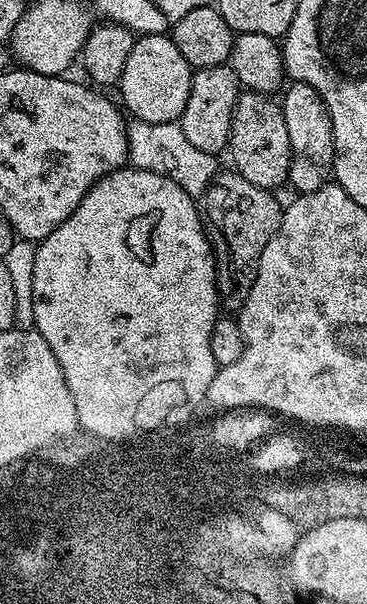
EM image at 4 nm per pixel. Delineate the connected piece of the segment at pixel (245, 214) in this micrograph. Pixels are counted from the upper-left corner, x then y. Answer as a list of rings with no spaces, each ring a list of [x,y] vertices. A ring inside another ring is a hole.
[[[218,173],[209,183],[203,195],[203,214],[213,221],[213,226],[221,230],[225,237],[225,246],[229,249],[229,258],[241,270],[252,271],[257,257],[279,228],[283,213],[282,203],[277,203],[270,191],[256,187],[243,176],[234,173]]]

